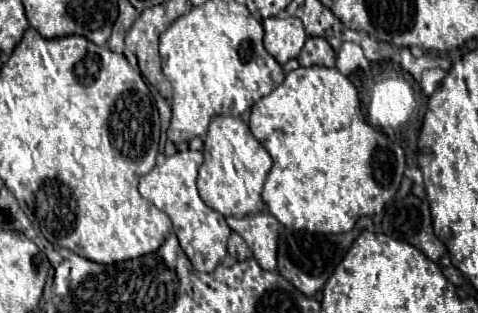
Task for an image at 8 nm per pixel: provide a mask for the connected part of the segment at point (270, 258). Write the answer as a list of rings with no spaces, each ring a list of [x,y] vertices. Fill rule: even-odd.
[[[264,211],[258,215],[248,215],[244,219],[228,217],[226,221],[230,229],[236,231],[248,243],[260,267],[266,271],[274,271],[276,269],[278,229],[280,229],[278,219]]]

